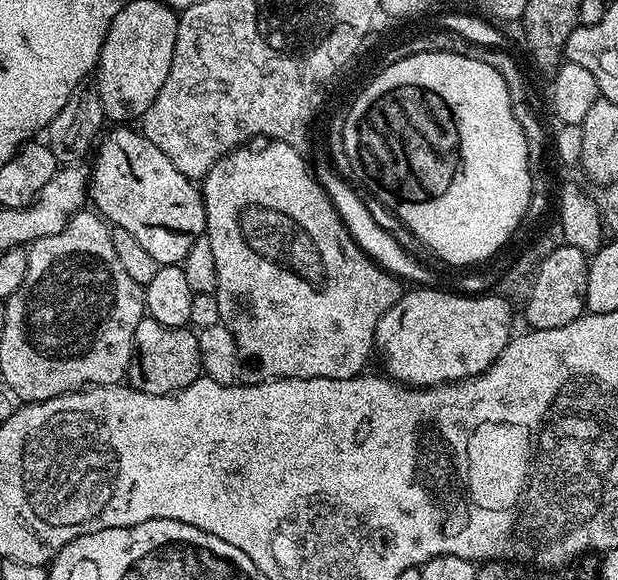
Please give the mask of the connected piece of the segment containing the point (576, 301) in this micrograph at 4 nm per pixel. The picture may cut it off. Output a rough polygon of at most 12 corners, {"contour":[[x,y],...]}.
{"contour":[[556,247],[523,308],[535,331],[586,314],[589,259]]}

